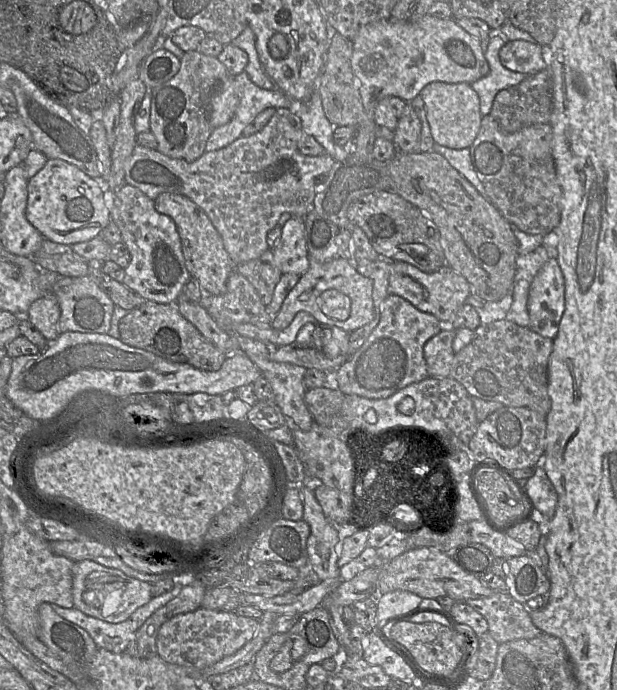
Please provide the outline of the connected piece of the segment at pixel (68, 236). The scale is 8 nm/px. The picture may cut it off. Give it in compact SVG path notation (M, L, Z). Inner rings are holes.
M48 159L44 167L27 183L26 219L45 239L65 245L89 241L109 224L110 193L76 166Z

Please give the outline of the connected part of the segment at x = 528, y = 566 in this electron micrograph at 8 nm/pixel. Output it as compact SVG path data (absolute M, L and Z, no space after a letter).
M526 555L506 559L505 582L509 594L521 604L536 596L546 596L550 590L546 572Z

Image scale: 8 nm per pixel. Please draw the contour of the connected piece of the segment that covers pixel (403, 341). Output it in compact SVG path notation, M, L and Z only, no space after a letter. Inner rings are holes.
M389 294L381 305L381 318L365 343L329 376L326 386L338 388L344 395L356 395L368 399L386 399L401 389L429 377L424 358L425 344L444 329L444 324L434 315L422 312L400 296Z

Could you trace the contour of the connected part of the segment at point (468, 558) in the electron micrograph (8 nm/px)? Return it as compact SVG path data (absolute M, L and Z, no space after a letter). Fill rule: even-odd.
M468 543L447 553L467 573L480 578L491 572L494 555L484 545Z

